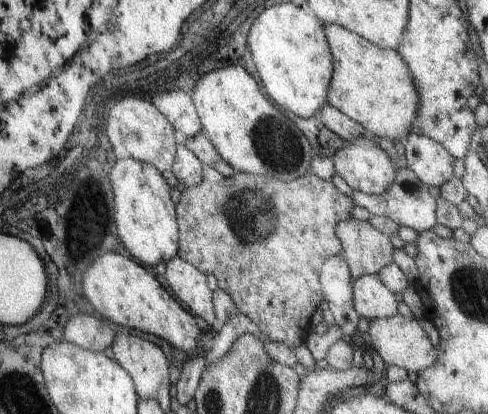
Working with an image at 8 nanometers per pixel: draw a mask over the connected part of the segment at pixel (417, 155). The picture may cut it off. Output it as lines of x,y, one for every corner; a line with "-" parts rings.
411,133
401,143
406,149
406,168
421,184
439,187
453,177
454,160
437,142

